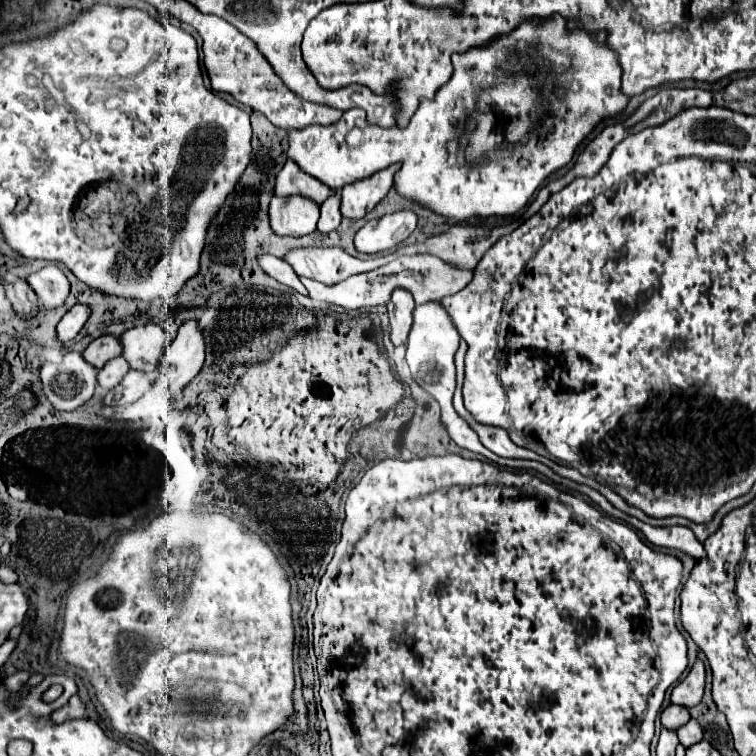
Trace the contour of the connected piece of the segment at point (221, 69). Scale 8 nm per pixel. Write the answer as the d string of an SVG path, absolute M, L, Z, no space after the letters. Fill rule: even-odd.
M187 3L187 15L175 15L181 23L189 23L197 29L197 33L203 39L203 63L207 69L207 75L211 79L211 89L233 95L239 103L251 107L253 111L263 113L275 127L281 129L303 129L307 125L331 125L339 121L343 115L339 109L333 109L329 105L317 105L311 101L301 99L295 95L281 77L273 71L269 61L261 55L261 51L255 47L255 43L245 37L239 29L235 29L231 23L227 23L221 17L199 13L197 7Z

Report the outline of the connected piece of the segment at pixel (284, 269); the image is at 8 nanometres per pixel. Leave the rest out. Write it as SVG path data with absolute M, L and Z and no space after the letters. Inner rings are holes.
M259 255L259 257L257 257L257 263L259 263L259 267L261 267L269 277L273 277L273 279L277 279L279 283L289 285L291 289L295 289L295 291L307 295L305 287L301 285L299 277L295 275L295 271L291 269L291 265L289 265L287 261L283 261L283 259L279 259L279 257L273 257L273 255Z

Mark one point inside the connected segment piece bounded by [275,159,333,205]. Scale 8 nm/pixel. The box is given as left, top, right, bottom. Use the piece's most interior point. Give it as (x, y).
(291, 180)

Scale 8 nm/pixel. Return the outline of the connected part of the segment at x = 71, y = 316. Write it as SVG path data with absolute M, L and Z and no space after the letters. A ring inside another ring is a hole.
M77 303L75 307L71 307L69 313L57 325L57 337L59 337L59 341L73 339L83 329L83 325L87 323L89 317L91 317L91 307L89 305Z

